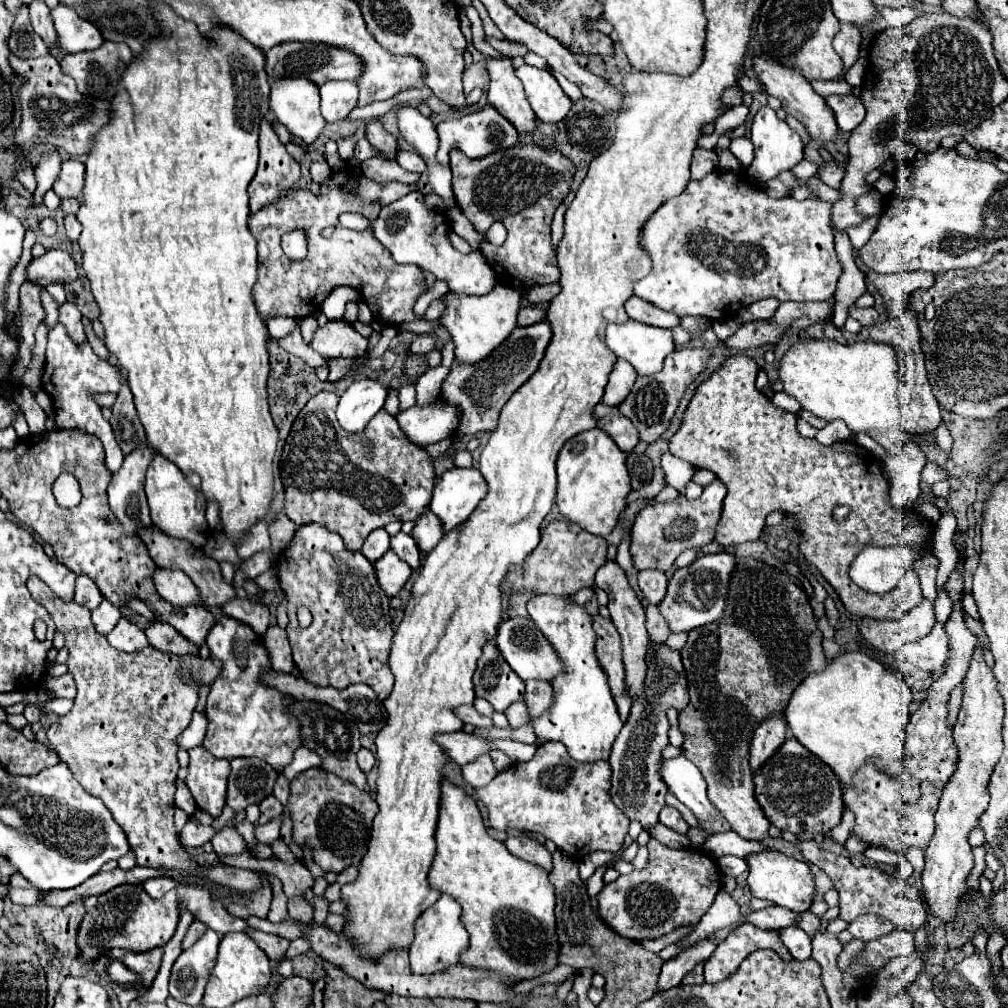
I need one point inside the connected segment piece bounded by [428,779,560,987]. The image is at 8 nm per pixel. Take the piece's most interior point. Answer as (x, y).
(507, 904)

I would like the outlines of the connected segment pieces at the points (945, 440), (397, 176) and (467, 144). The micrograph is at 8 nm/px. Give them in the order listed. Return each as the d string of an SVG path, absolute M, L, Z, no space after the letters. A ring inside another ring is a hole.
M941 422L941 424L938 426L934 434L940 448L946 450L947 453L949 453L952 446L952 438L943 422Z
M366 159L362 161L362 173L370 177L376 183L384 181L400 181L400 183L416 183L420 174L402 171L402 167L396 161L384 161L384 159Z
M486 105L482 111L476 111L476 113L446 119L446 121L438 123L436 131L440 135L440 149L436 153L436 159L442 165L448 161L448 153L452 149L460 149L470 159L478 159L478 157L486 157L486 155L490 155L494 151L500 151L500 149L516 147L520 143L520 135L514 129L514 125L508 119L504 119L492 105Z

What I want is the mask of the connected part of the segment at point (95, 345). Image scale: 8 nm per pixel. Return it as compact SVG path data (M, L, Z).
M82 319L82 323L84 323L84 331L86 331L86 337L88 337L88 343L92 345L92 349L94 349L94 353L98 355L98 357L102 357L102 359L108 359L108 349L106 349L106 345L104 345L104 341L102 339L98 339L96 337L96 333L94 333L94 329L92 329L92 323L90 323L90 319Z

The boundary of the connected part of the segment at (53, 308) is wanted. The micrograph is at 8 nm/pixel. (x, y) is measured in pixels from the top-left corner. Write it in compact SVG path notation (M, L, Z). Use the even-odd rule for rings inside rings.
M42 289L42 305L44 305L44 309L46 309L44 321L46 321L46 325L52 329L52 327L58 323L58 303L56 303L56 299L54 299L46 289Z

